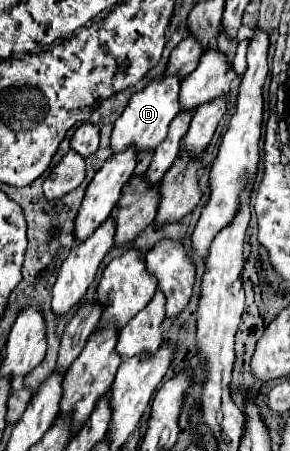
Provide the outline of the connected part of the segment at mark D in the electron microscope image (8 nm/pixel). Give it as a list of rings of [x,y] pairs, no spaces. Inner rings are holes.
[[[157,76],[153,78],[141,92],[135,92],[125,106],[123,114],[117,118],[113,134],[111,134],[111,150],[123,152],[123,148],[129,148],[131,144],[137,146],[137,150],[153,150],[161,140],[167,136],[167,128],[171,120],[181,110],[179,106],[179,76]]]

